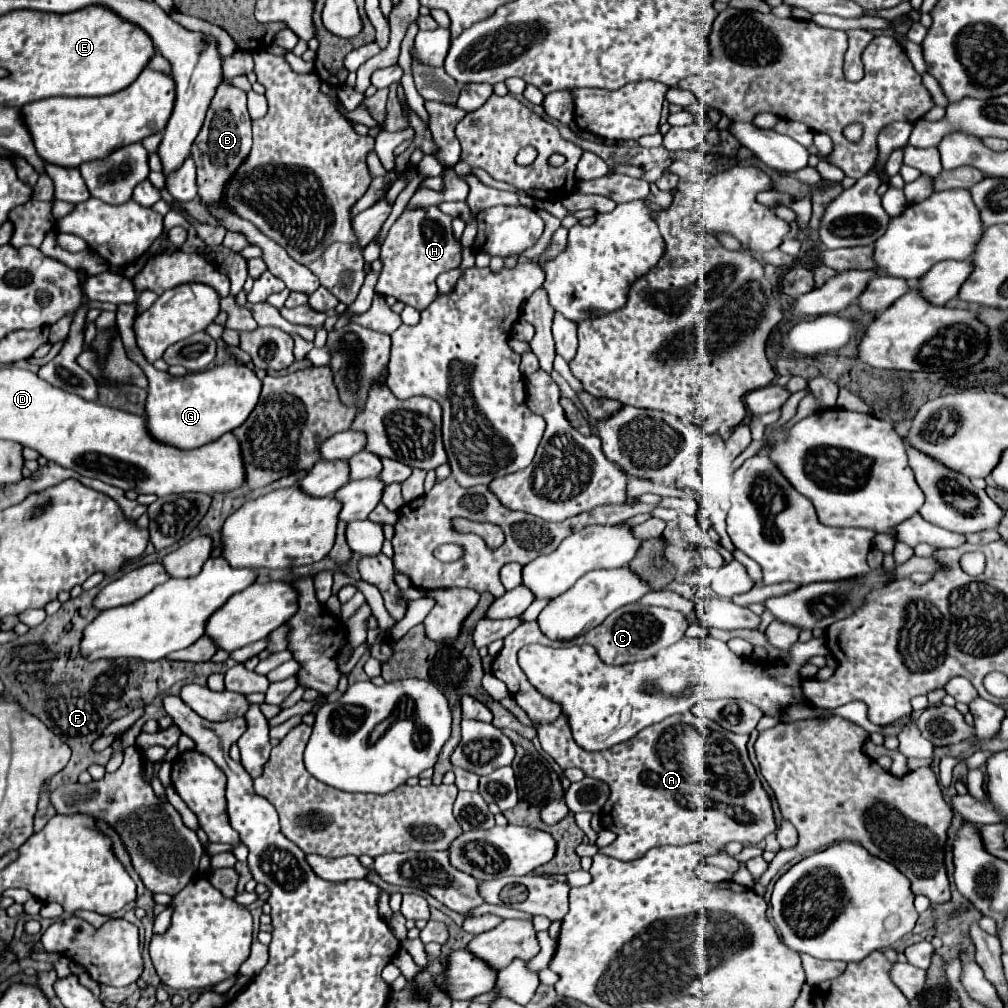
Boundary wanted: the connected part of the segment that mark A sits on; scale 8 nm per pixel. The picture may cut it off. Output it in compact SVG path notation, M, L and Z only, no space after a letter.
M691 712L671 716L655 726L649 726L639 734L639 738L631 738L631 742L623 742L605 750L603 754L587 754L579 750L575 740L571 738L571 730L567 720L559 716L551 726L539 726L537 730L541 748L545 750L561 768L581 768L585 776L597 778L609 786L609 798L601 810L601 826L617 834L615 842L601 848L599 852L607 856L615 856L619 860L635 860L643 856L653 846L663 844L691 844L691 842L707 842L711 848L723 852L723 846L729 842L759 844L777 830L771 796L763 790L761 780L747 756L747 740L749 736L741 736L717 726L717 722L699 718Z

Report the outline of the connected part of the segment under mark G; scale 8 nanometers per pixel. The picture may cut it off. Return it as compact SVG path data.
M137 302L131 304L119 304L117 306L117 328L123 338L123 346L133 362L137 362L149 380L147 388L147 400L145 400L145 420L147 420L147 432L153 440L173 446L179 450L199 448L211 440L217 440L225 432L235 430L247 420L247 414L255 408L255 402L259 400L261 380L255 376L253 370L247 366L237 364L223 364L213 366L203 372L193 372L187 376L171 376L169 372L159 372L153 368L153 364L143 362L139 354L135 356L135 336L131 330L133 318L137 314Z

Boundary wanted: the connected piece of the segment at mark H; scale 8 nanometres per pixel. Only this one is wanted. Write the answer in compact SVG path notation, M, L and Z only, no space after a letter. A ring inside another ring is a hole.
M437 206L405 208L397 222L391 226L381 246L381 274L375 286L377 294L393 296L399 302L425 310L437 298L435 278L441 272L453 270L461 262L461 246L453 238L451 216L443 214Z

